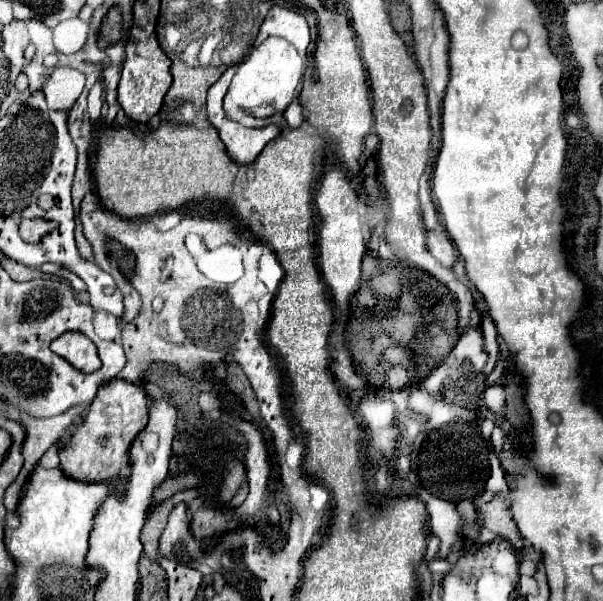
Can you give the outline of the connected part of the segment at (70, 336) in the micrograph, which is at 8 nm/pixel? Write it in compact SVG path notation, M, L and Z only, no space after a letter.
M80 332L62 334L52 342L50 348L84 374L92 374L102 366L94 342Z

